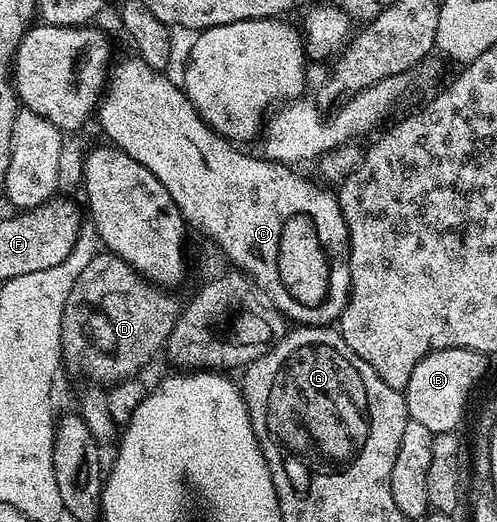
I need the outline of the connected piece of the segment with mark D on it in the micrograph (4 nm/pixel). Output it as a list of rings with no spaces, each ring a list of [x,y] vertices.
[[[98,253],[88,262],[79,279],[71,285],[71,293],[67,293],[61,326],[61,350],[64,358],[81,367],[83,374],[90,375],[90,380],[101,385],[114,385],[134,378],[152,361],[153,354],[164,348],[175,321],[181,316],[182,304],[177,304],[176,297],[169,291],[172,290],[140,275],[118,255]]]

